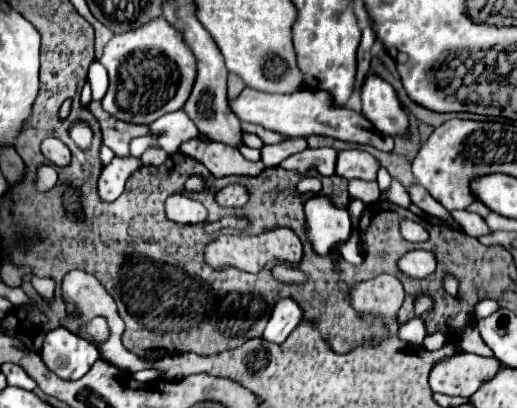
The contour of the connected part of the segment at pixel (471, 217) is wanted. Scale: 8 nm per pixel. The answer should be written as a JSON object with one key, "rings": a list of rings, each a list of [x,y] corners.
{"rings":[[[454,210],[452,216],[464,226],[466,234],[470,234],[472,238],[480,238],[480,236],[492,234],[492,230],[486,226],[486,222],[478,214],[472,214],[468,210]]]}

